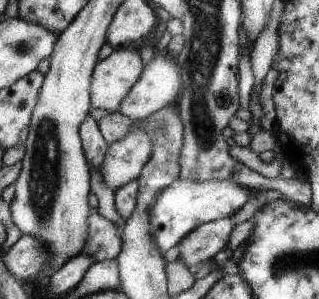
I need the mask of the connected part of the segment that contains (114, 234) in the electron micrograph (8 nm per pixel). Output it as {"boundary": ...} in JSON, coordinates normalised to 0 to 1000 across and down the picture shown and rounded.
{"boundary":[[[292,706],[279,732],[279,799],[254,846],[292,860],[292,880],[370,870],[386,836],[386,786],[389,759]]]}

